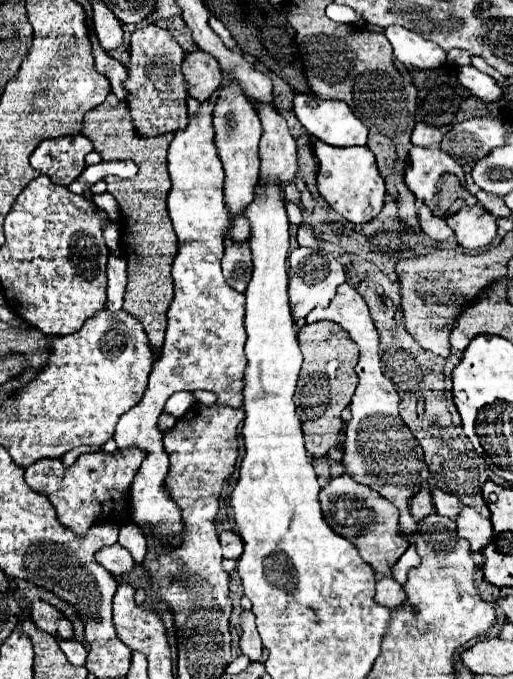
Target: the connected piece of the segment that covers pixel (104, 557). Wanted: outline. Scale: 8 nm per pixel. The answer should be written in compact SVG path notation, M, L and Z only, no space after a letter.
M119 543L104 547L95 554L95 559L112 573L126 573L126 571L132 571L132 567L134 567L132 555Z

